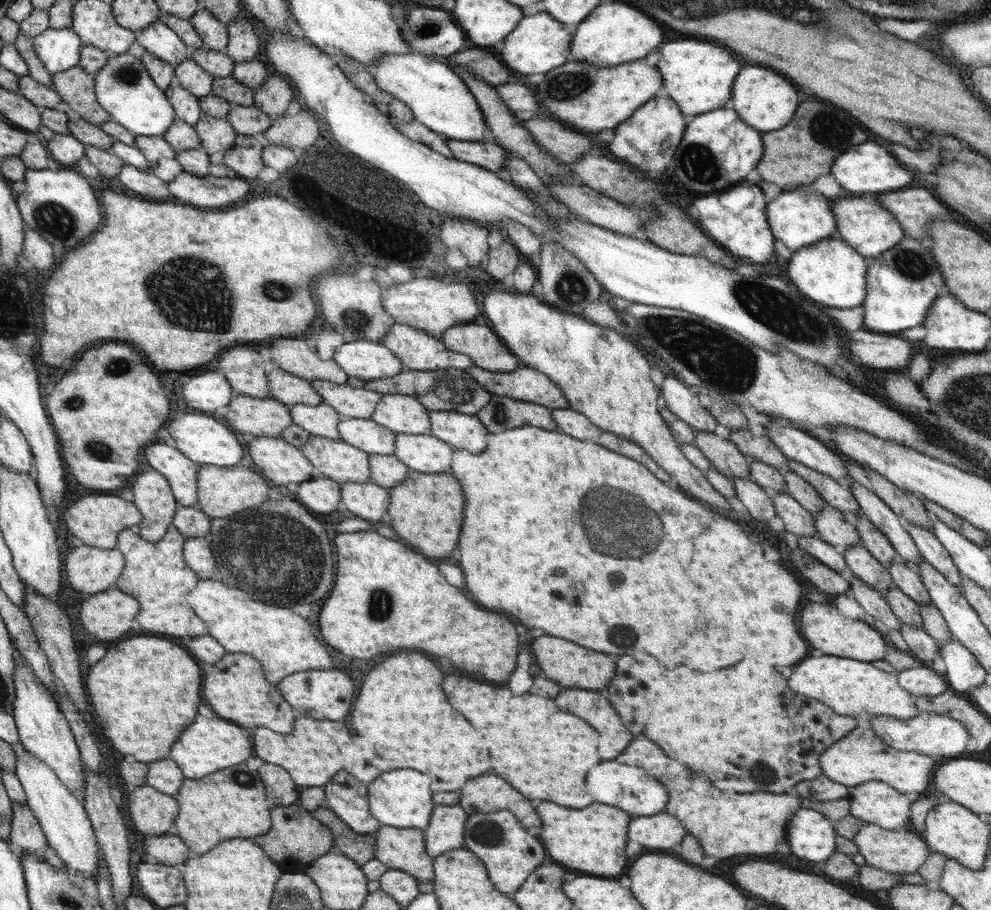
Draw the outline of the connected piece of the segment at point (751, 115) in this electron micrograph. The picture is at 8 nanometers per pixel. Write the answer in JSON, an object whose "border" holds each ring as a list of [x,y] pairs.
{"border":[[[744,66],[740,70],[740,78],[736,78],[736,86],[732,86],[730,104],[743,119],[744,124],[752,126],[754,130],[770,132],[784,128],[798,106],[798,92],[784,76],[778,76],[772,70],[758,68],[758,66]]]}

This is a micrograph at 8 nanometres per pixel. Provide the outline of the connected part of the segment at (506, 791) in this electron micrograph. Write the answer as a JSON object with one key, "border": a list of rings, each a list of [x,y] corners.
{"border":[[[494,774],[480,776],[468,782],[468,786],[460,790],[459,805],[469,815],[509,810],[520,820],[524,829],[532,829],[533,833],[539,834],[538,828],[542,828],[543,820],[536,814],[535,806],[530,804],[530,800],[526,800],[520,792],[512,790],[512,786],[508,786],[502,778]]]}

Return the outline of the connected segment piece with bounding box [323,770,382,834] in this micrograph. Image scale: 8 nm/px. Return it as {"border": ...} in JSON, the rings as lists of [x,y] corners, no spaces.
{"border":[[[338,770],[323,787],[324,806],[330,807],[336,817],[348,824],[352,831],[371,834],[381,828],[380,822],[371,815],[367,783],[360,782],[346,770]]]}

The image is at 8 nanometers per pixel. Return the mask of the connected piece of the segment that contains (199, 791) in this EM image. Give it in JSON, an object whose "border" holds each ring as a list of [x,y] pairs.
{"border":[[[247,763],[229,766],[204,777],[203,779],[185,778],[182,786],[173,796],[179,803],[179,817],[176,819],[177,835],[186,843],[186,846],[198,855],[207,853],[222,841],[233,838],[252,840],[266,834],[272,828],[271,809],[273,805],[267,798],[266,784],[258,770],[250,770]]]}

